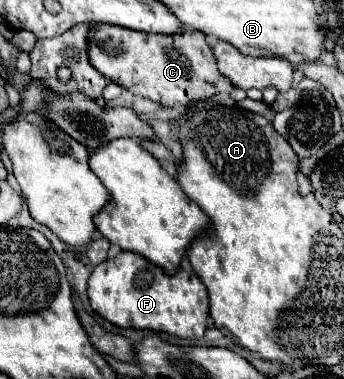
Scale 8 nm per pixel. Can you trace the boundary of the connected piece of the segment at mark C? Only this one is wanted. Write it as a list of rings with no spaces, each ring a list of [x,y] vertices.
[[[94,24],[88,32],[88,56],[90,64],[94,64],[102,76],[108,76],[108,80],[124,86],[132,94],[150,98],[162,106],[206,100],[218,92],[232,90],[232,82],[218,72],[214,54],[206,44],[204,34],[198,30],[148,34],[114,24]]]

